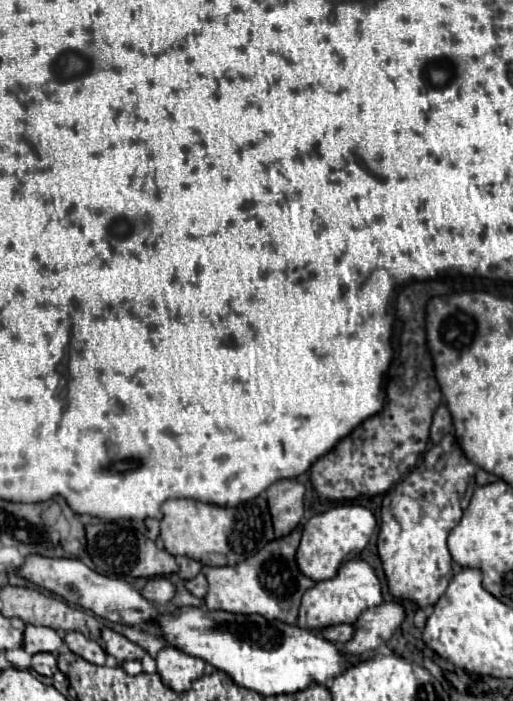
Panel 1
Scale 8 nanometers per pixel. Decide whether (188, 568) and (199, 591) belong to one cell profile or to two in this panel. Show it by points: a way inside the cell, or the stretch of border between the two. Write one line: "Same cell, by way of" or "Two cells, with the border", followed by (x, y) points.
Two cells, with the border (185, 582), (194, 579), (200, 572), (202, 572)

